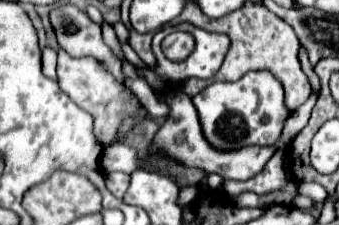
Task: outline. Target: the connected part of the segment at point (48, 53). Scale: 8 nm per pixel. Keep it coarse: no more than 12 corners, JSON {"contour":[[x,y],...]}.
{"contour":[[43,47],[43,73],[55,79],[57,53]]}

